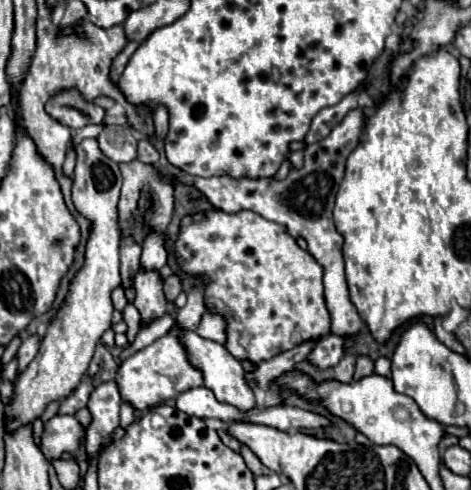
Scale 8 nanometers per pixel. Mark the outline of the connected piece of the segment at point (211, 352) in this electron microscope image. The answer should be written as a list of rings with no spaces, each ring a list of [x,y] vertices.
[[[192,330],[180,332],[180,342],[184,342],[184,350],[188,350],[188,362],[192,362],[192,366],[196,366],[204,374],[204,386],[208,390],[212,390],[220,402],[236,406],[238,410],[252,410],[252,406],[256,406],[254,392],[248,386],[248,382],[244,380],[242,364],[236,358],[232,358],[222,344],[200,338]]]

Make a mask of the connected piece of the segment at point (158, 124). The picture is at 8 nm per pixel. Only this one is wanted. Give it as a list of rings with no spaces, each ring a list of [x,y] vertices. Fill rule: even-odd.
[[[158,106],[158,110],[154,112],[154,136],[158,140],[164,140],[168,132],[168,110],[164,106]]]

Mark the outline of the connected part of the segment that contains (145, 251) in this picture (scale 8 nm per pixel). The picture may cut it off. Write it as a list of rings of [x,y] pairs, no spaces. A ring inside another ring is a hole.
[[[152,232],[142,244],[142,254],[140,262],[144,270],[160,270],[166,264],[168,252],[164,248],[164,234],[162,232]]]

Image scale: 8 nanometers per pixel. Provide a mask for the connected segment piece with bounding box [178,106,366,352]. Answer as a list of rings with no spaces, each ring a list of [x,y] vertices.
[[[354,108],[346,114],[346,118],[332,130],[328,138],[322,142],[310,144],[304,150],[304,166],[300,170],[290,170],[290,174],[284,180],[274,180],[274,178],[242,178],[234,180],[230,176],[212,176],[212,178],[196,178],[190,174],[180,174],[178,178],[188,184],[198,188],[214,208],[220,208],[228,214],[240,212],[240,210],[252,210],[266,220],[284,224],[288,232],[296,238],[302,236],[308,242],[310,254],[324,266],[324,298],[326,306],[332,316],[332,332],[340,338],[344,338],[344,350],[348,352],[362,330],[362,320],[358,310],[348,298],[348,286],[346,286],[346,276],[344,276],[344,258],[342,258],[342,244],[344,238],[338,234],[334,228],[332,220],[332,208],[334,208],[334,198],[338,192],[338,186],[344,176],[344,166],[348,154],[358,146],[358,138],[364,128],[364,108]]]

